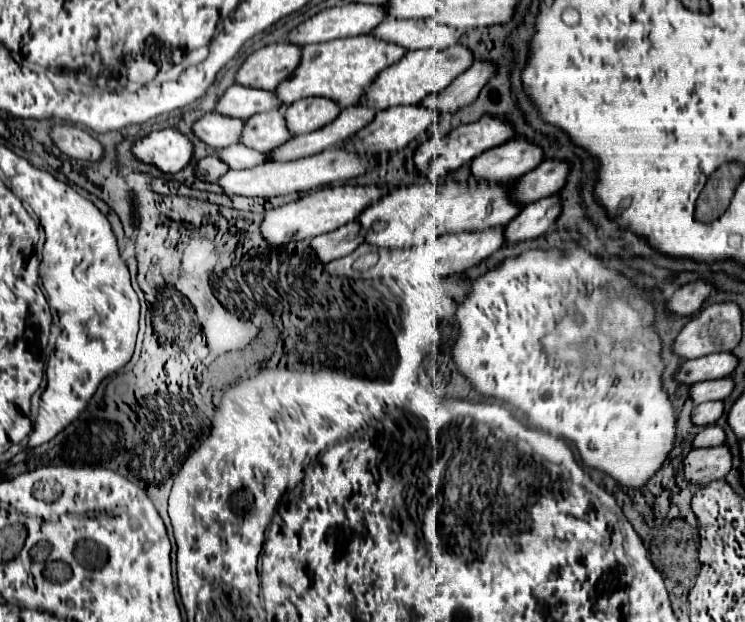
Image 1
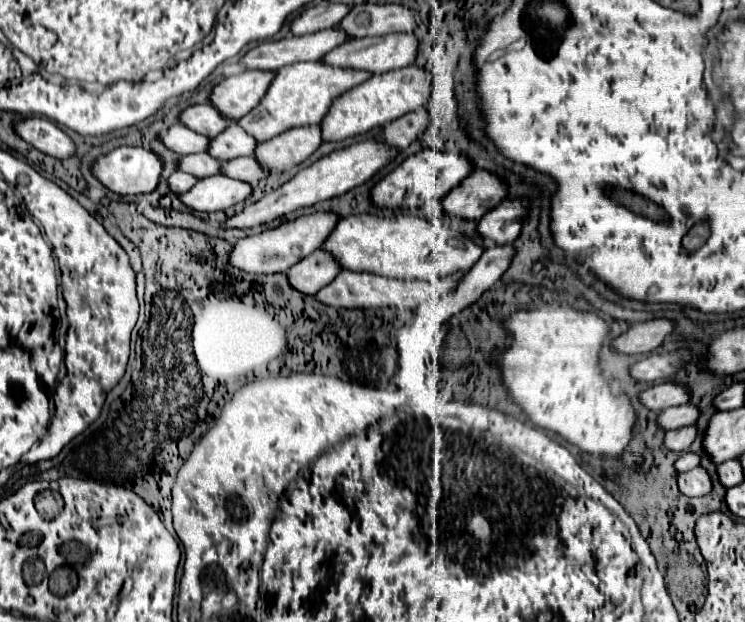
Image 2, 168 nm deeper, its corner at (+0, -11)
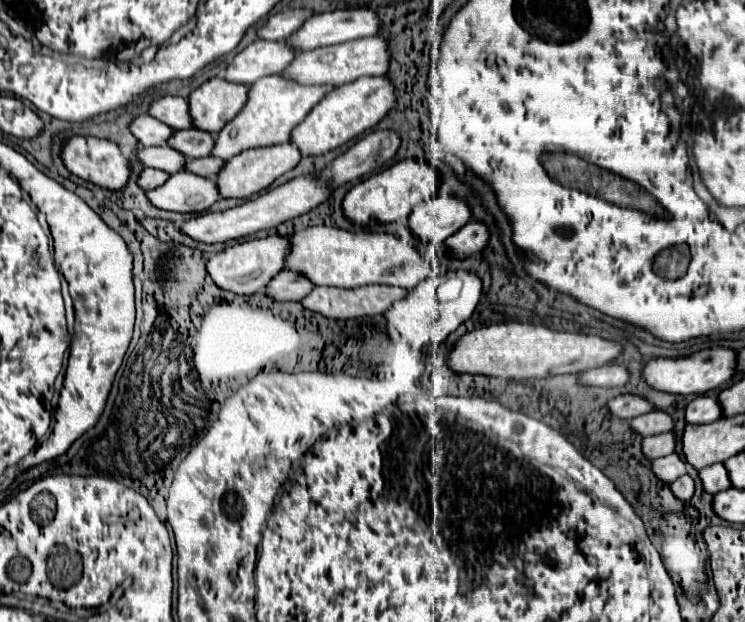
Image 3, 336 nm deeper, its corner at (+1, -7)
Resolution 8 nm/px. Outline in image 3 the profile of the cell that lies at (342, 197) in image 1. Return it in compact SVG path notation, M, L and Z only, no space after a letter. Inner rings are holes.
M270 235L266 239L254 239L254 241L228 247L222 253L216 253L208 259L206 271L220 289L232 291L236 295L254 295L262 291L262 287L266 287L266 283L276 273L280 273L282 263L286 259L286 243L288 243L288 237Z

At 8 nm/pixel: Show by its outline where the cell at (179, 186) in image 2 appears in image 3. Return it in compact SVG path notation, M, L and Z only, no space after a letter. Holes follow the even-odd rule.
M144 169L138 177L138 187L142 189L154 189L158 185L162 185L164 181L168 179L168 173L166 171L160 171L160 169Z

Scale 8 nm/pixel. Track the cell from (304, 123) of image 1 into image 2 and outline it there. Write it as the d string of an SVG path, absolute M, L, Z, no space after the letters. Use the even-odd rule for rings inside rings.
M303 125L283 131L281 135L259 143L255 157L271 171L283 171L291 163L305 161L323 143L321 125Z

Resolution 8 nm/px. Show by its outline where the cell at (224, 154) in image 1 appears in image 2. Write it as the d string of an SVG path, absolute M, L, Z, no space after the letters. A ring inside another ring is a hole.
M203 153L203 155L187 155L187 157L181 157L179 167L181 167L181 171L191 173L191 175L203 179L203 177L219 175L223 163L219 159L215 159L215 157L211 157L209 153Z

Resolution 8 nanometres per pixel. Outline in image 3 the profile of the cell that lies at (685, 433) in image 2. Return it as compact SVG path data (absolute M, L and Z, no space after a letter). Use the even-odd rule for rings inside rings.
M662 433L662 435L652 435L642 439L642 453L648 461L654 461L658 457L666 457L674 453L674 433Z

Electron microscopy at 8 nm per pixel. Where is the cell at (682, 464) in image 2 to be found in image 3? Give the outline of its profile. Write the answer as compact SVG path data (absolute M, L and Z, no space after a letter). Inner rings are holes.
M676 453L672 455L666 455L666 457L660 457L660 459L654 459L652 461L652 473L666 485L670 485L674 479L682 477L686 473L684 469L684 463L680 461L680 457Z

